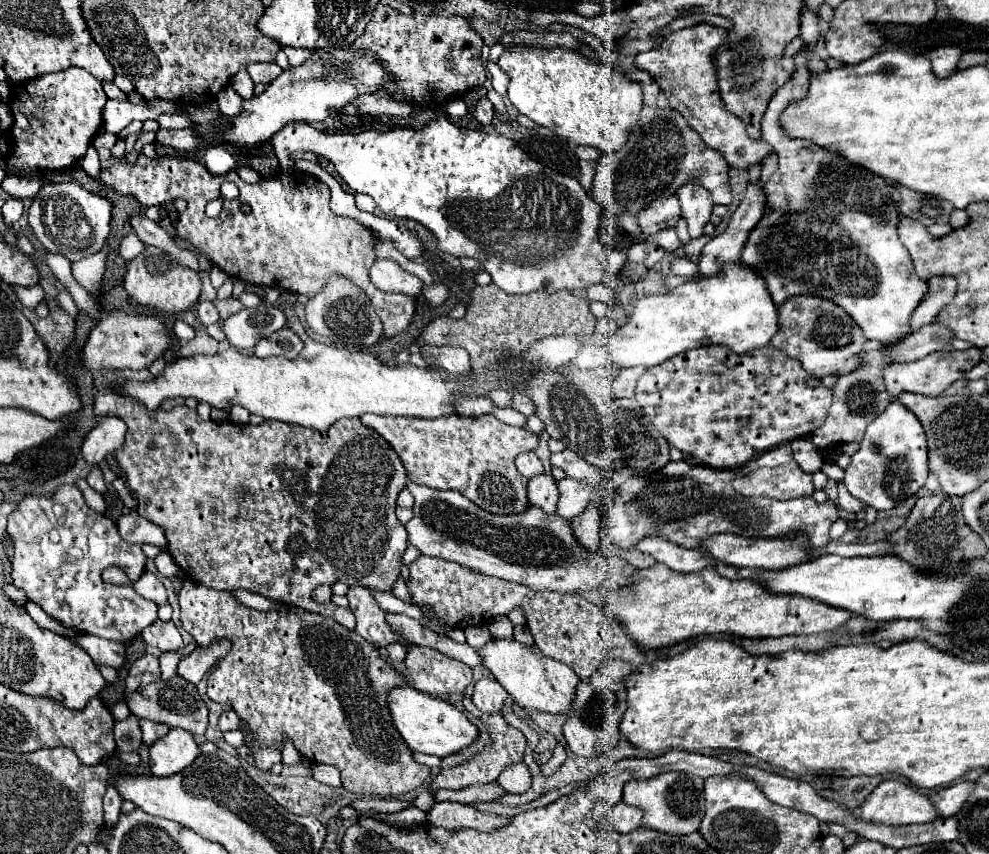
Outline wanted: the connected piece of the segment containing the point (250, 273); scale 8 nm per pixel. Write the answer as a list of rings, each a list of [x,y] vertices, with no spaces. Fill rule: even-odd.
[[[139,154],[135,164],[119,158],[115,160],[115,166],[121,166],[129,176],[127,186],[113,186],[121,196],[127,196],[127,190],[131,190],[131,194],[141,196],[141,200],[143,196],[183,198],[187,202],[187,212],[179,218],[177,230],[191,236],[179,238],[191,242],[229,276],[311,298],[331,274],[341,274],[349,276],[349,280],[371,298],[375,310],[381,314],[387,338],[403,332],[413,322],[415,298],[383,292],[369,280],[367,272],[377,260],[373,248],[377,236],[357,220],[335,216],[329,208],[329,186],[321,180],[303,172],[277,172],[259,178],[255,184],[247,184],[237,172],[213,176],[201,162],[179,156],[147,158],[145,154]],[[223,182],[237,184],[239,196],[235,200],[223,198],[223,212],[219,218],[211,220],[205,216],[205,206],[211,200],[219,200],[219,186]]]

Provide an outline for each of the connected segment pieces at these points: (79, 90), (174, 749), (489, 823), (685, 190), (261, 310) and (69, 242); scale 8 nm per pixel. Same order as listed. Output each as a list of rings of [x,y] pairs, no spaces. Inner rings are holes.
[[[69,68],[45,76],[37,76],[29,82],[17,84],[17,90],[11,92],[11,112],[15,116],[15,124],[11,128],[11,140],[13,140],[13,156],[7,160],[9,168],[17,170],[67,170],[73,166],[73,158],[81,158],[97,134],[97,130],[103,124],[103,106],[107,102],[107,96],[101,88],[101,82],[93,78],[87,70],[81,68]]]
[[[171,728],[149,748],[149,764],[153,776],[173,776],[187,768],[199,756],[199,748],[187,730]]]
[[[435,802],[427,812],[427,822],[435,828],[451,828],[451,832],[457,832],[459,828],[495,830],[499,826],[505,826],[509,818],[495,816],[495,814],[481,814],[471,806],[458,802]]]
[[[685,182],[677,190],[677,198],[681,202],[683,218],[689,224],[691,238],[703,236],[703,228],[709,222],[713,210],[711,194],[701,186],[701,182]]]
[[[261,302],[255,308],[243,308],[241,312],[233,314],[221,326],[227,340],[237,350],[249,350],[261,338],[281,330],[285,324],[287,324],[285,314],[279,308],[271,308]]]
[[[43,182],[39,194],[29,206],[29,226],[35,238],[53,254],[63,254],[69,262],[77,262],[91,254],[97,254],[109,234],[111,204],[107,198],[91,194],[73,184],[49,184]]]

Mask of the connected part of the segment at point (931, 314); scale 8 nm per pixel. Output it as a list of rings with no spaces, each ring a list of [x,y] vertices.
[[[937,276],[927,282],[927,294],[915,308],[911,320],[909,320],[909,330],[911,334],[917,332],[921,326],[929,324],[935,320],[937,312],[947,306],[953,300],[953,294],[957,290],[957,282],[947,276]]]

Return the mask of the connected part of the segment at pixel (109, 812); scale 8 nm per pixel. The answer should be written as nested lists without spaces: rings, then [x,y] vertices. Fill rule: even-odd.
[[[113,784],[107,786],[107,794],[103,798],[103,810],[105,810],[105,828],[111,828],[121,812],[121,796],[117,794],[117,788]]]

